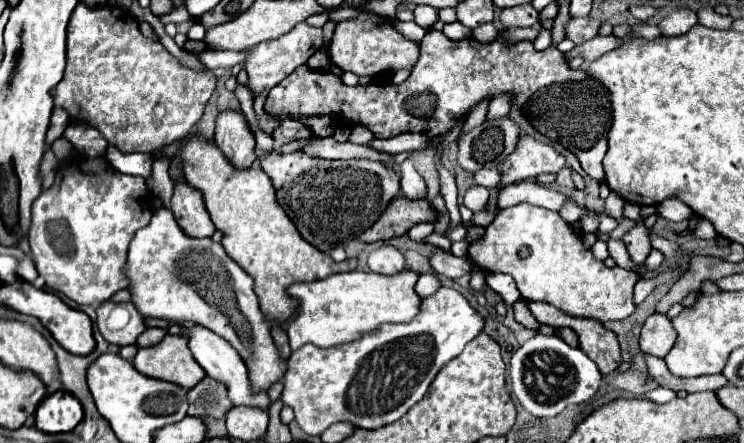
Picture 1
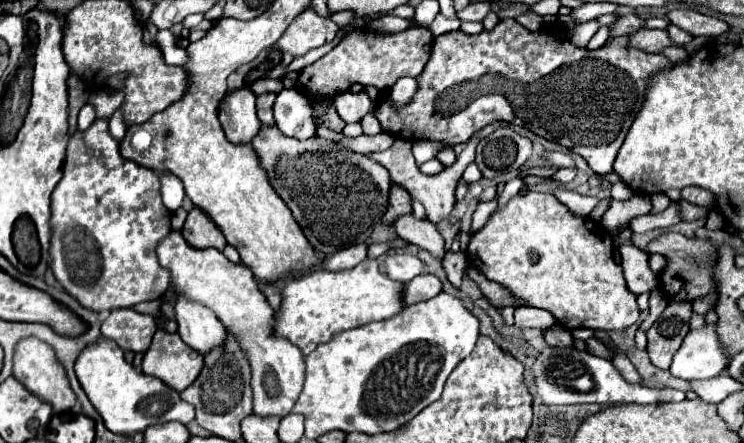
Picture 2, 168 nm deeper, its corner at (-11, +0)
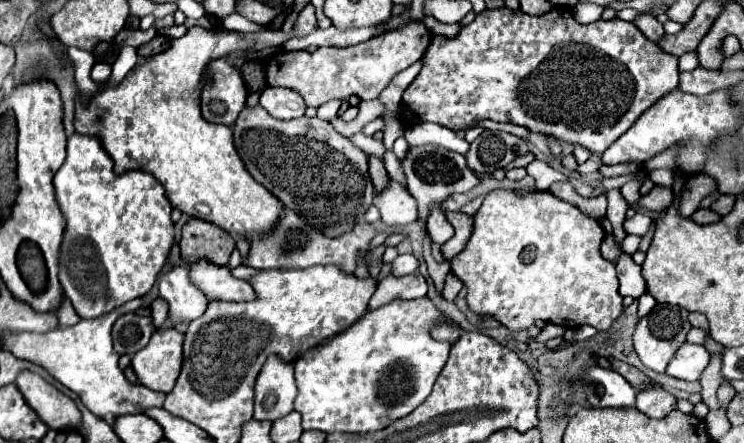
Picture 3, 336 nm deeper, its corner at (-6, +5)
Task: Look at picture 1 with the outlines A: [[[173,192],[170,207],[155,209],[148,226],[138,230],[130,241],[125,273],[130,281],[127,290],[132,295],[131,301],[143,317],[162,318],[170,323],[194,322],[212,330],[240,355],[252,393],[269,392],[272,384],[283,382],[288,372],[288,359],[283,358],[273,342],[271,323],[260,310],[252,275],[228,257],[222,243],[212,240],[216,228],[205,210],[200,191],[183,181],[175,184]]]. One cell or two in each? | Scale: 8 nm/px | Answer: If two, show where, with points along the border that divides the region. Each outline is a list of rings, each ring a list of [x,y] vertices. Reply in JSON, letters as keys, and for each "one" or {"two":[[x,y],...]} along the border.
{"A":{"two":[[169,208],[177,225],[187,236],[211,238]]}}

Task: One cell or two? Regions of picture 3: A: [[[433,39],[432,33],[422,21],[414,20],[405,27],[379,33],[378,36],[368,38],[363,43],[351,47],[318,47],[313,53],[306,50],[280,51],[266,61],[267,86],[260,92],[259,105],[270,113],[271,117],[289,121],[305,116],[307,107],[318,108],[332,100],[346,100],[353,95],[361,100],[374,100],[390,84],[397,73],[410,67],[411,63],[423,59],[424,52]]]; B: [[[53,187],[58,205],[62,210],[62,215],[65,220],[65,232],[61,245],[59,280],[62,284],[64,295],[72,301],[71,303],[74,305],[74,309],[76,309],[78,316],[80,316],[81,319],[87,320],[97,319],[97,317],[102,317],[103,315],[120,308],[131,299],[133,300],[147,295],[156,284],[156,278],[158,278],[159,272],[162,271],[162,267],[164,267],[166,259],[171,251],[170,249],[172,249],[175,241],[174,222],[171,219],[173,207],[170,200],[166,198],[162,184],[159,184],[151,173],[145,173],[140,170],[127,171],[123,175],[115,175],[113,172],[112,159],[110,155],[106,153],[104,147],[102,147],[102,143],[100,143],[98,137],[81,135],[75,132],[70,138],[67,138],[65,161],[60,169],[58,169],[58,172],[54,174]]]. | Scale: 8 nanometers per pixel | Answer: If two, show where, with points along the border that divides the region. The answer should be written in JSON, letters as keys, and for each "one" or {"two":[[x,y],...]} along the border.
{"A":{"two":[[267,86],[285,86],[294,90],[307,106]]},"B":"one"}

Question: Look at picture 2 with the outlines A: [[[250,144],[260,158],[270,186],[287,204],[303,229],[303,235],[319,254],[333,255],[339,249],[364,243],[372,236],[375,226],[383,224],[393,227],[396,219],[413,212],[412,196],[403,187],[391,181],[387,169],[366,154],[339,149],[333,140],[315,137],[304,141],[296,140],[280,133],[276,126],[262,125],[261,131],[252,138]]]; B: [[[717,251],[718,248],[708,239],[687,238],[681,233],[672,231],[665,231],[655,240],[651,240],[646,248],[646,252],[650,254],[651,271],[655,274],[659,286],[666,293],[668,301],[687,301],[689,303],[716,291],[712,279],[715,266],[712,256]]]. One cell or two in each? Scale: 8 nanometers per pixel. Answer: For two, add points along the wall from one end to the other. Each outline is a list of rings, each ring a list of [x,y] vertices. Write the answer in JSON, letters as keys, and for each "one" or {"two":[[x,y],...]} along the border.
{"A":{"two":[[394,184],[389,190],[386,211],[381,219],[382,223]]},"B":{"two":[[650,254],[657,252],[666,258],[666,265],[660,273],[659,281]]}}

